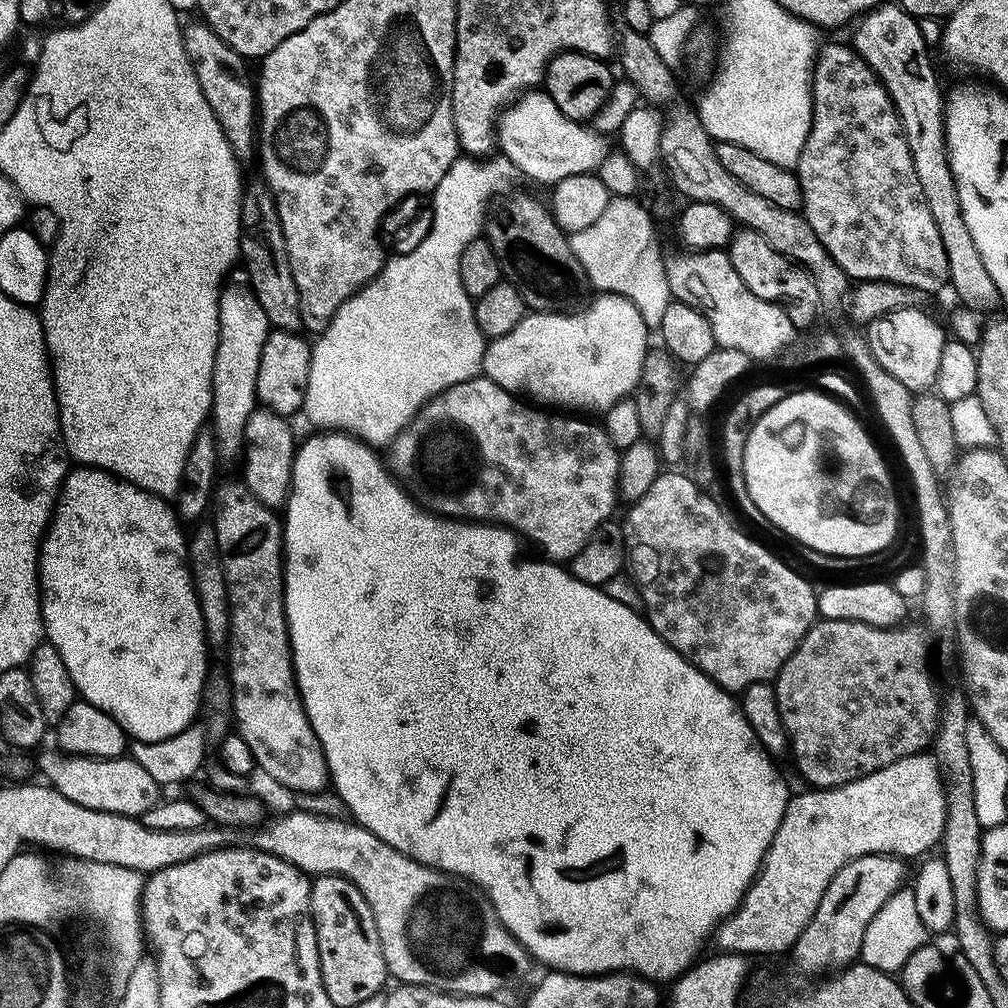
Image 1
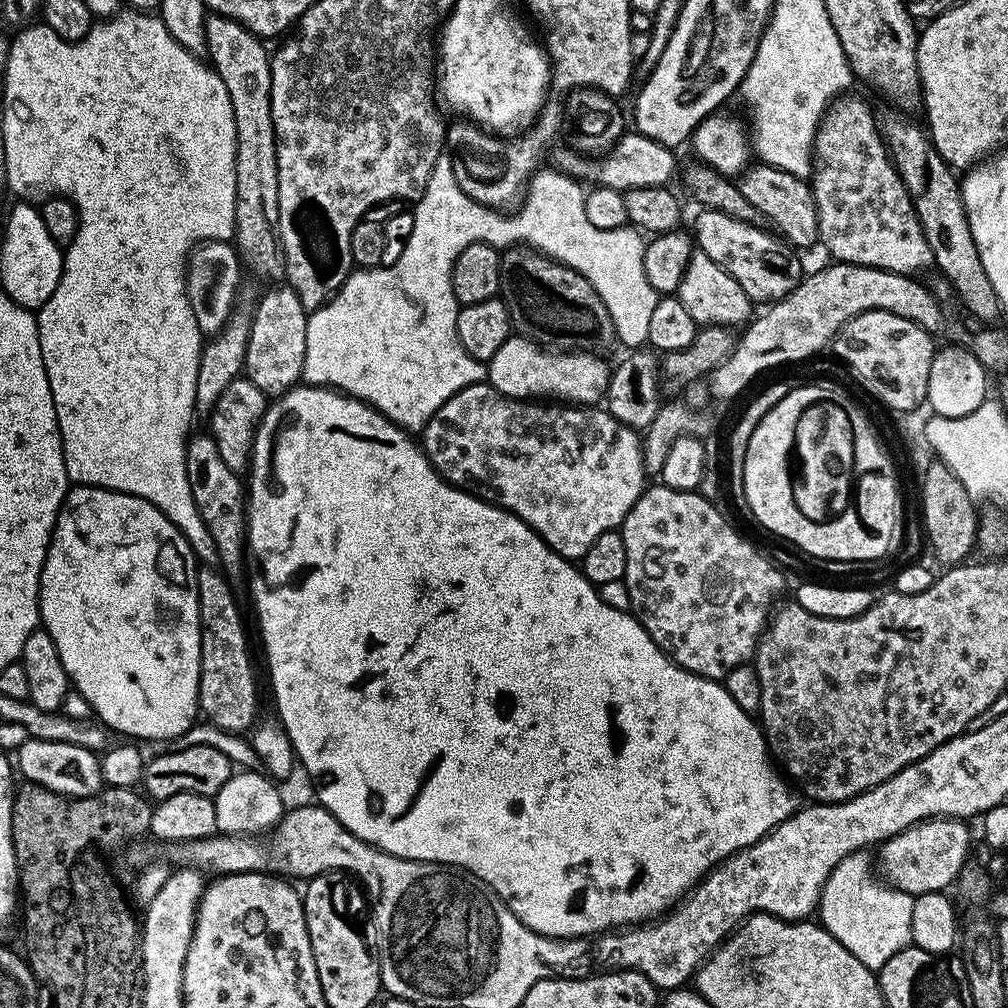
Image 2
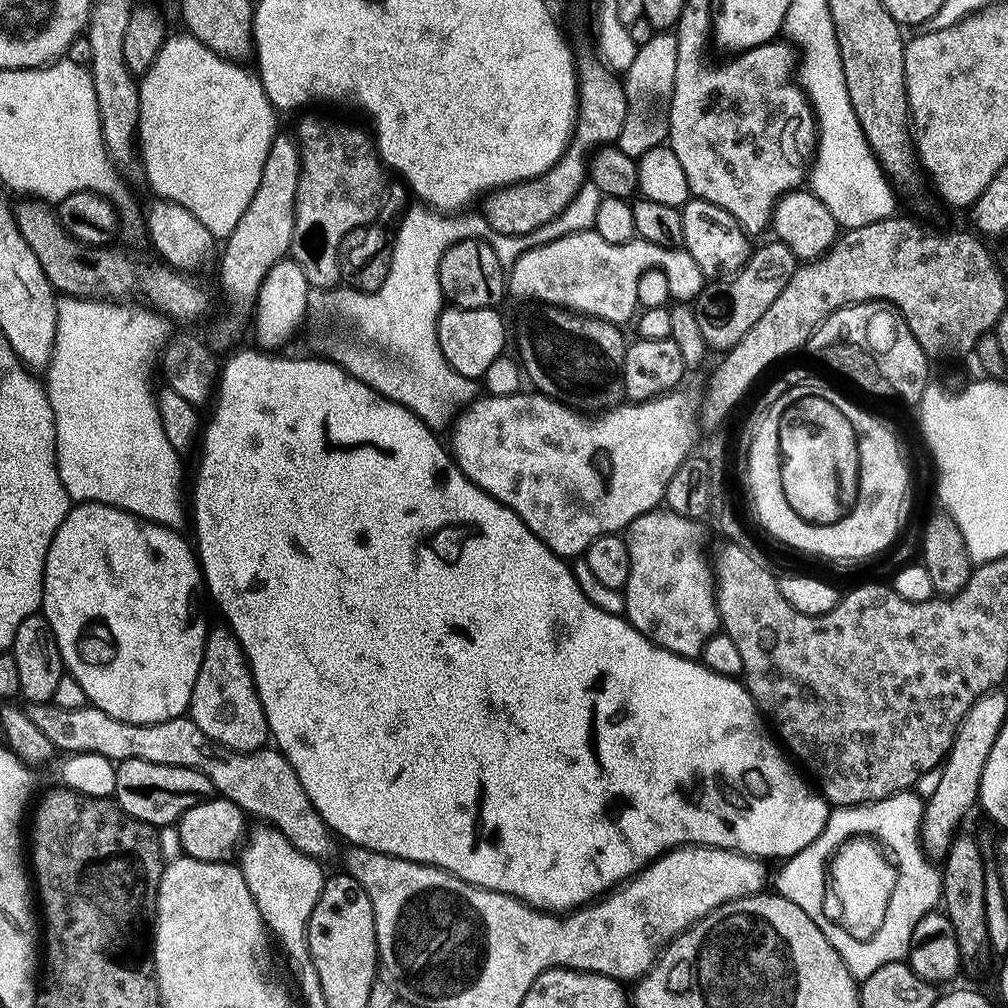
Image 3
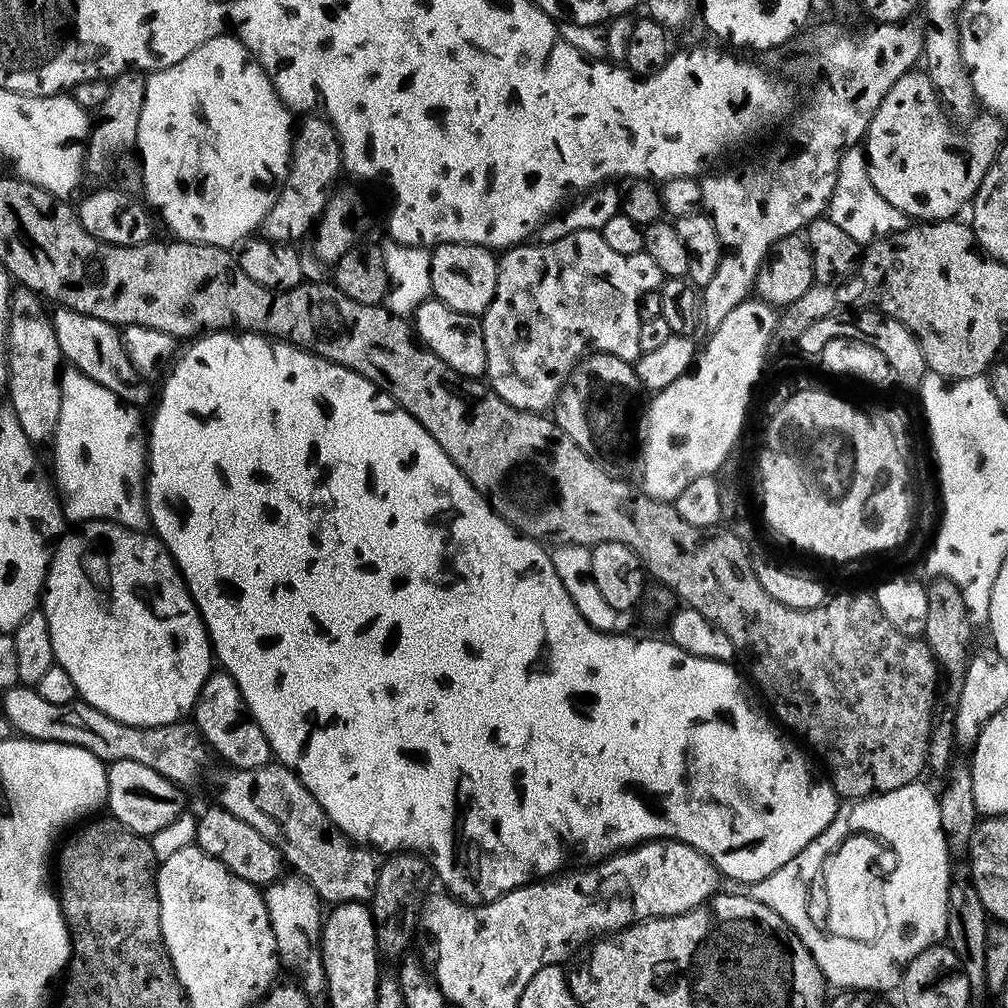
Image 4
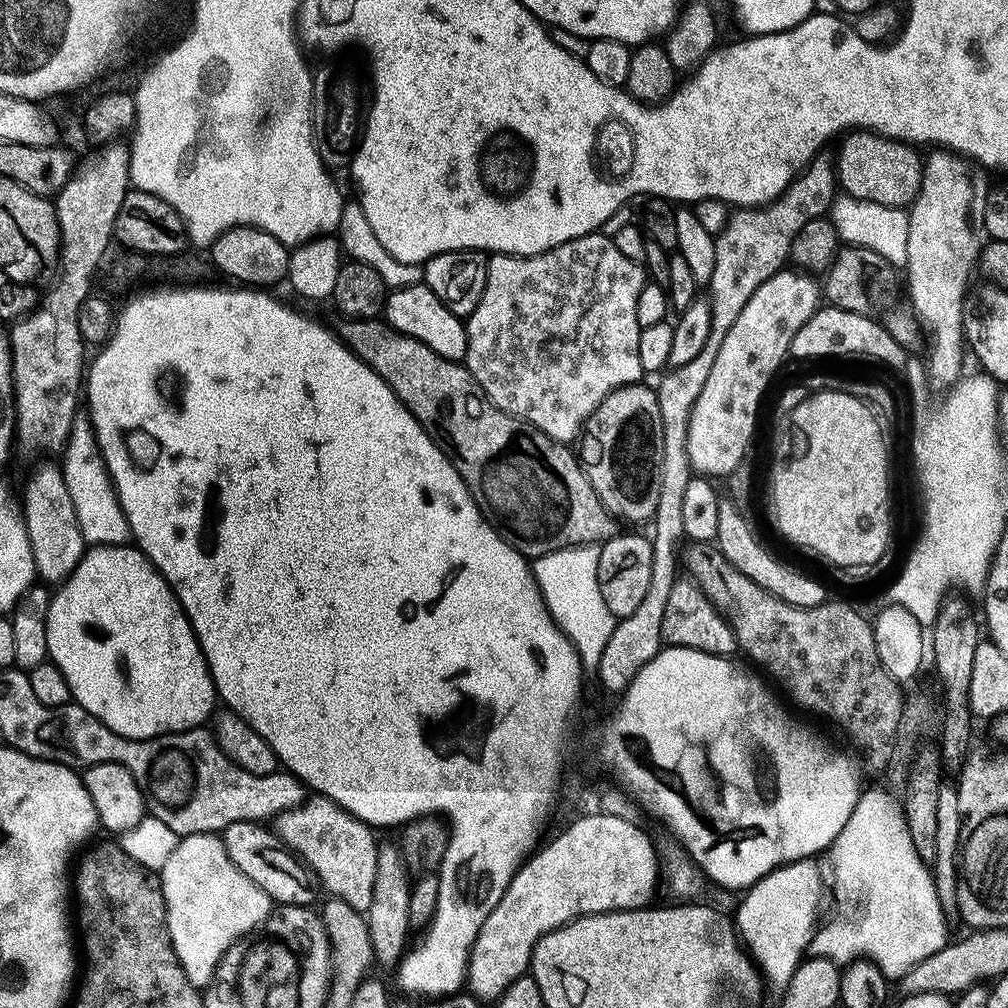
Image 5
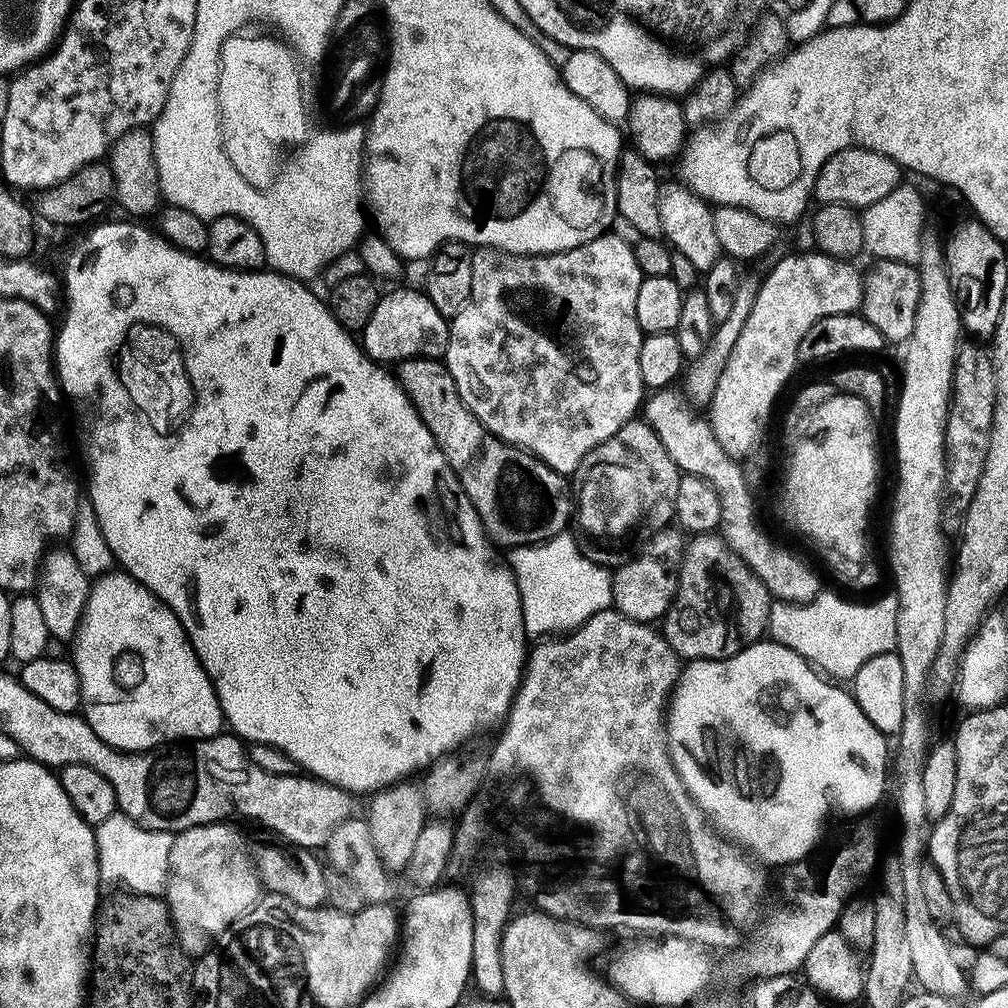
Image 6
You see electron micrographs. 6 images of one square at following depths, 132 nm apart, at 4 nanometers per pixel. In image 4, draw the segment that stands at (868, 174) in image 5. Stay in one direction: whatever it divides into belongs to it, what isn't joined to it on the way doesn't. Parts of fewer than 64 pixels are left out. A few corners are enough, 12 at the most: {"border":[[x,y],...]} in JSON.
{"border":[[924,70],[890,86],[862,141],[874,190],[916,222],[975,196],[1004,128],[949,117]]}

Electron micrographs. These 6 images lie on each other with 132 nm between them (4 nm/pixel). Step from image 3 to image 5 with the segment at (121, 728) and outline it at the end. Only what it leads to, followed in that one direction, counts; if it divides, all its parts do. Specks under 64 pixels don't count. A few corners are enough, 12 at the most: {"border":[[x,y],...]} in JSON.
{"border":[[312,794],[274,831],[328,896],[367,913],[377,833]]}

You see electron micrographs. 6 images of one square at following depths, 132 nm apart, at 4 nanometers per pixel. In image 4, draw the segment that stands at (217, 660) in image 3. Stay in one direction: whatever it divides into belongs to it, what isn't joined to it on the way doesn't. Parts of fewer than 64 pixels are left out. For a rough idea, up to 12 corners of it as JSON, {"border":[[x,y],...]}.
{"border":[[213,671],[196,699],[194,723],[229,769],[273,759],[226,671]]}

